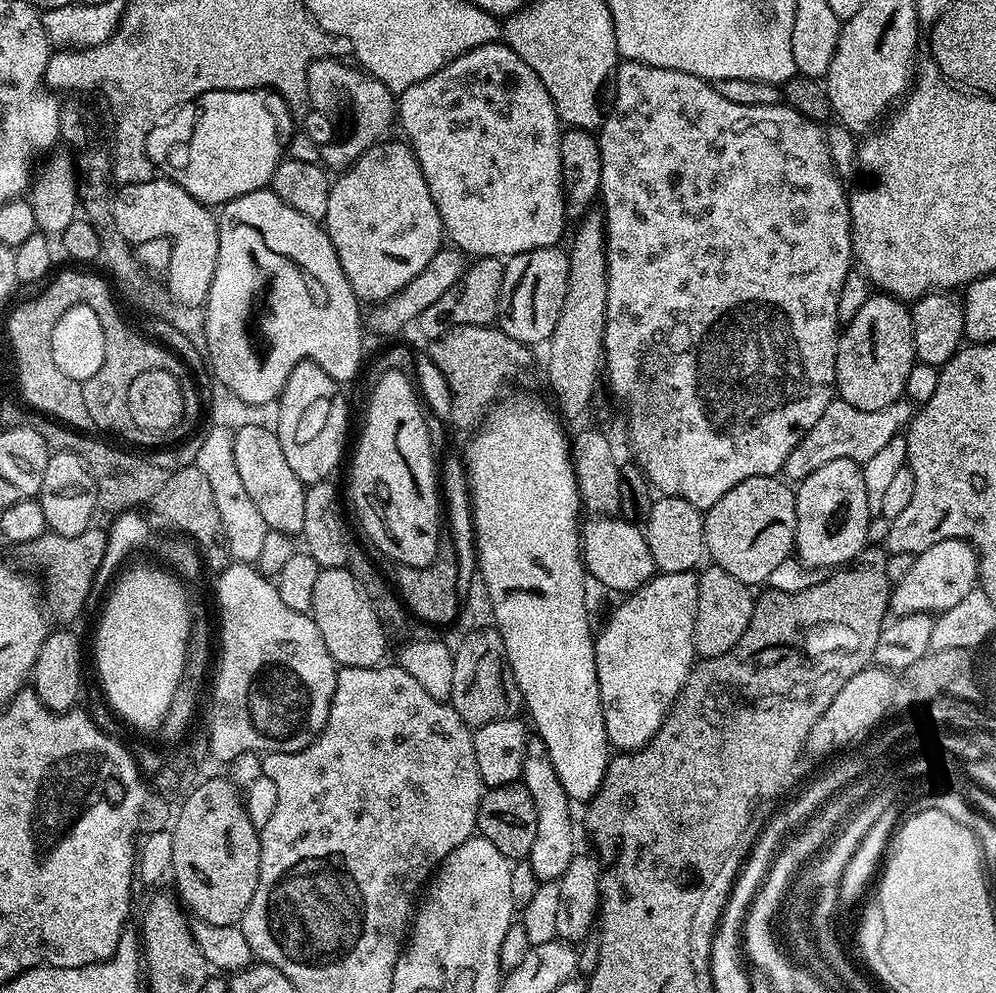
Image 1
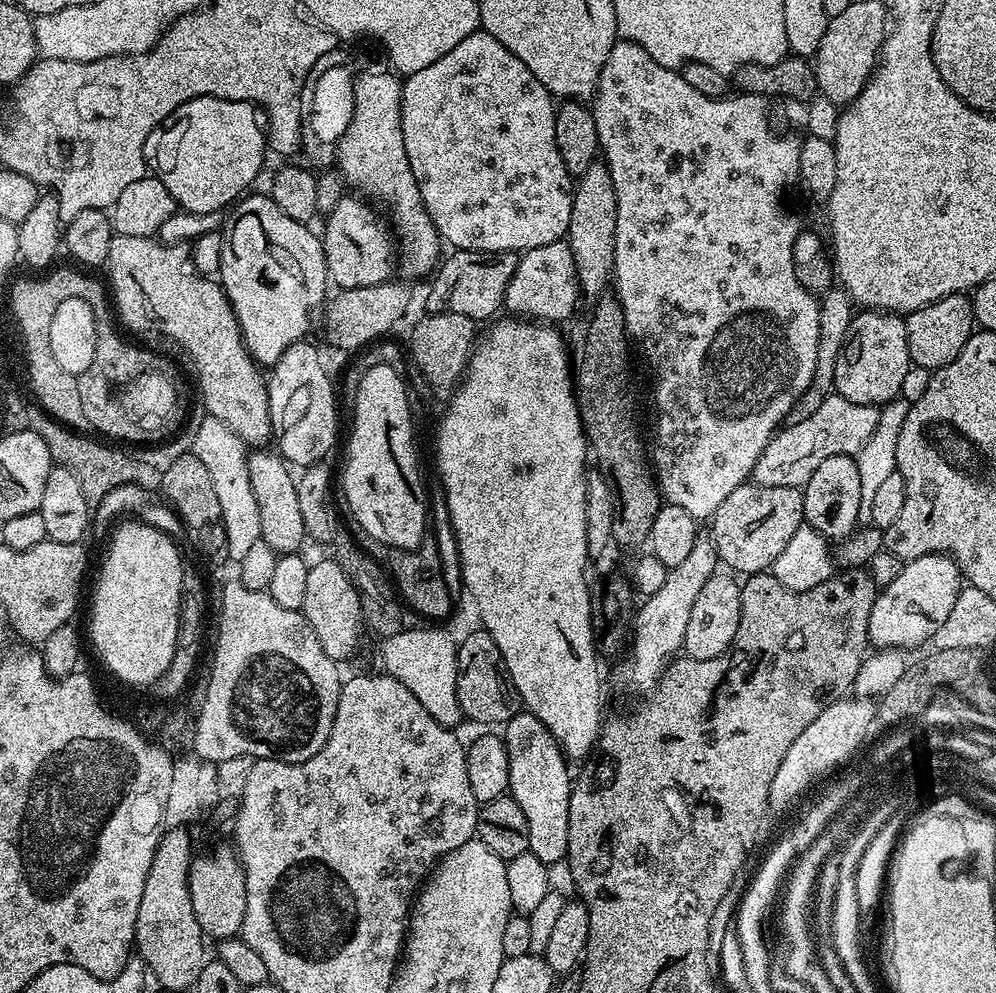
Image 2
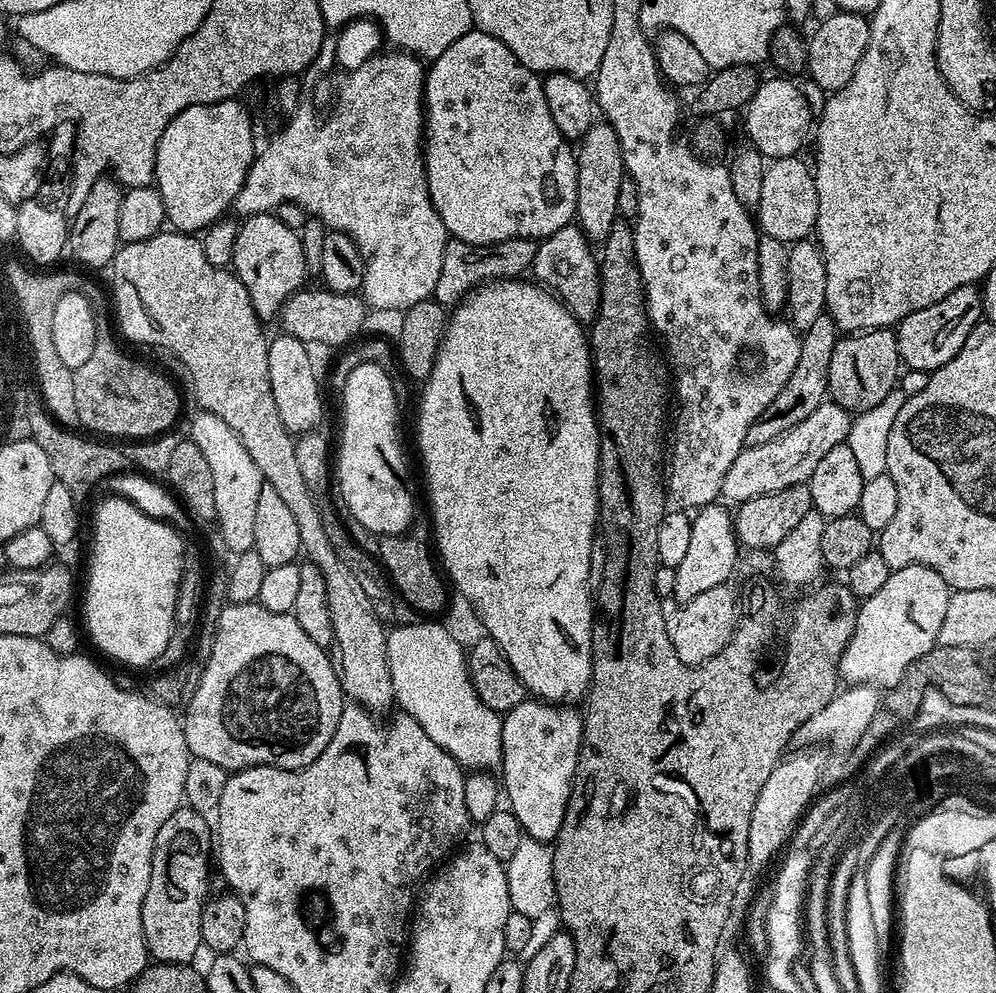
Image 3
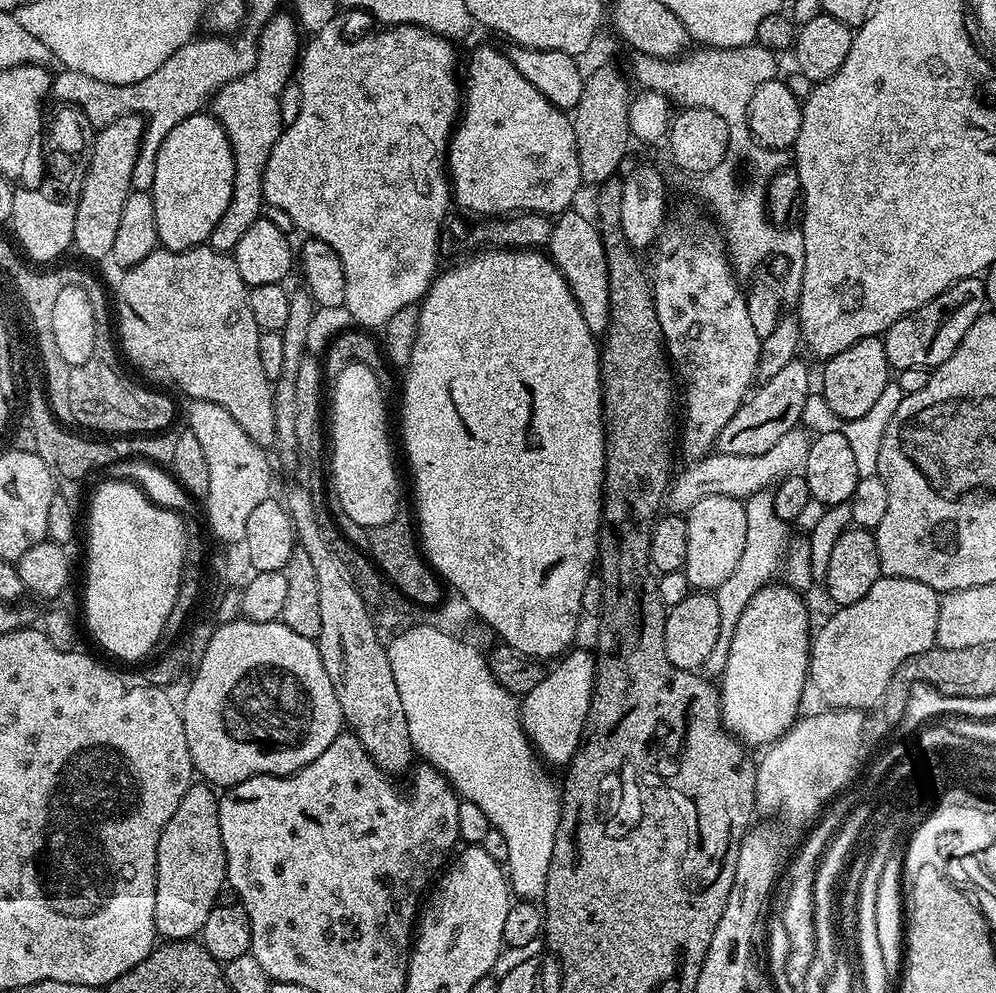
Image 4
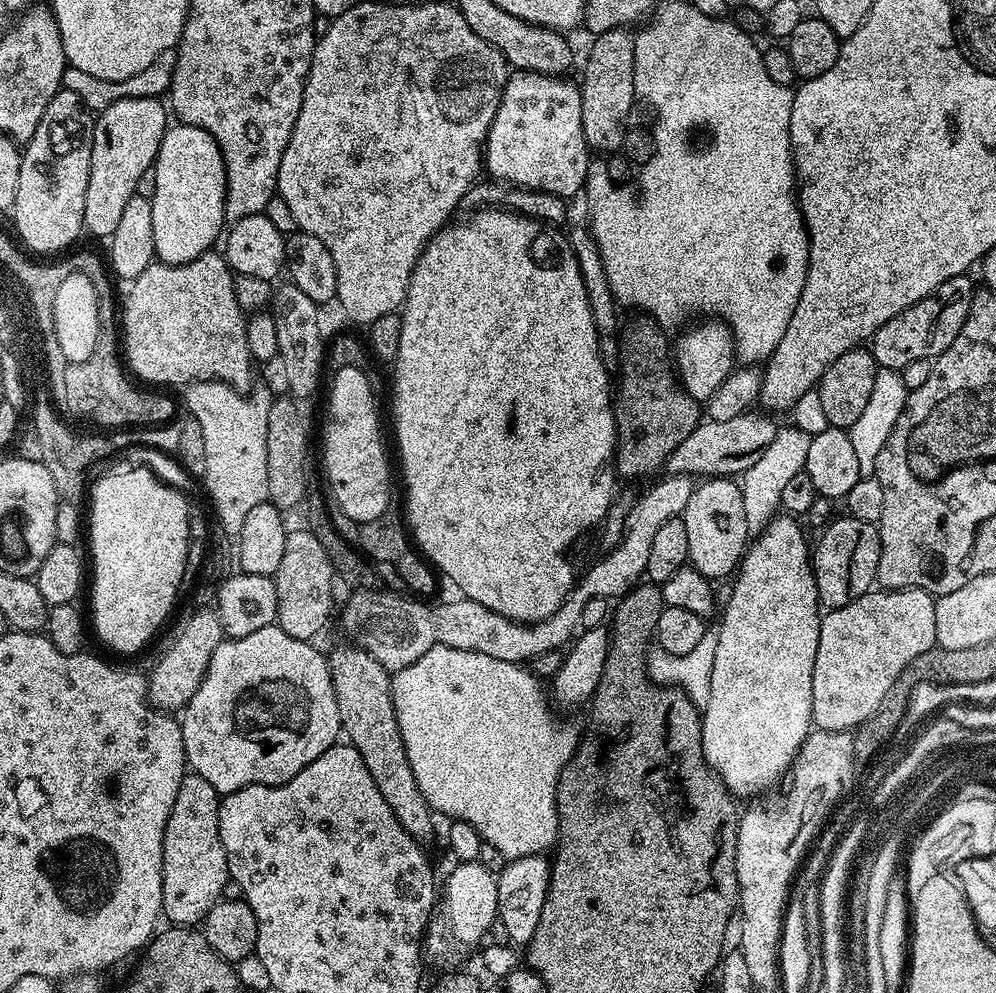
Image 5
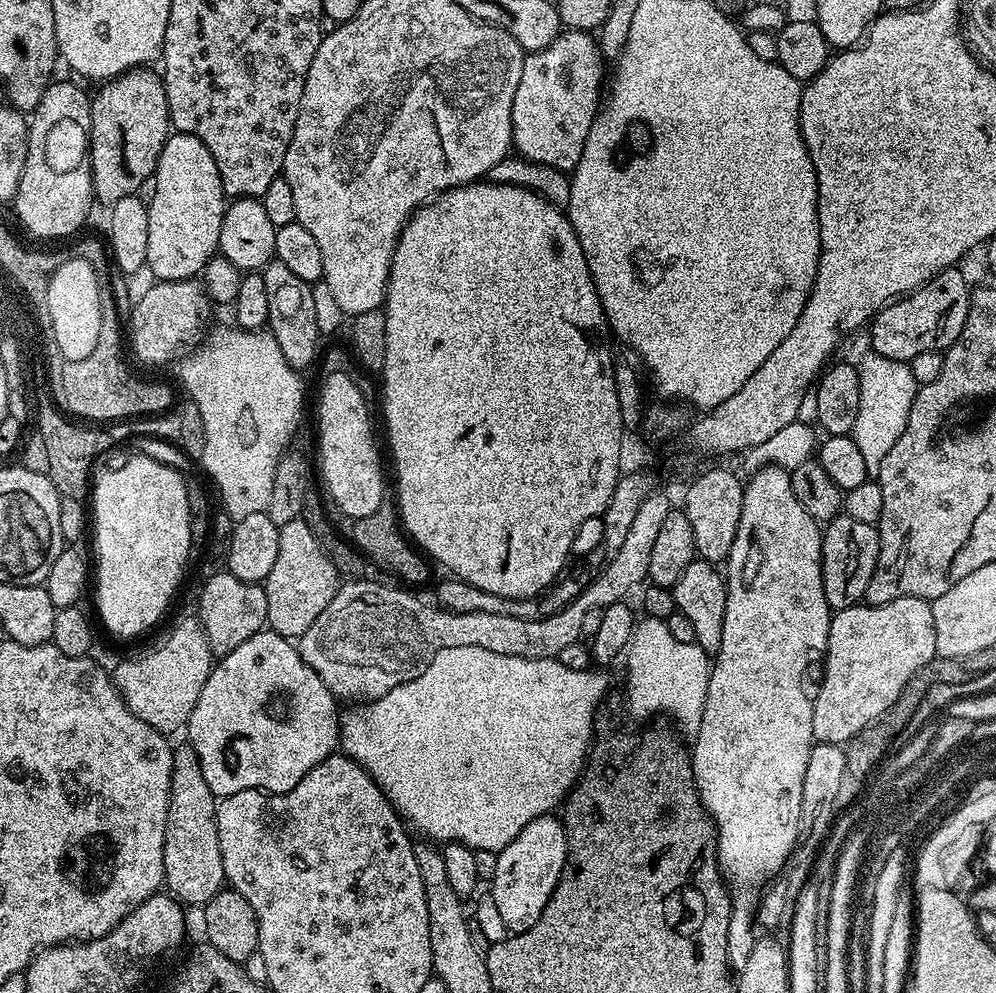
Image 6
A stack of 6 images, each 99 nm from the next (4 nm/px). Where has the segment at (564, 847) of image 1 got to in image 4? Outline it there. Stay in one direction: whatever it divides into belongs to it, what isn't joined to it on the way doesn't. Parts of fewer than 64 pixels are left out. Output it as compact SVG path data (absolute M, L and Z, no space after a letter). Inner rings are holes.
M579 646L559 657L545 671L544 677L519 701L520 725L523 726L533 749L545 765L560 764L566 766L572 761L572 755L580 748L584 736L586 718L590 710L590 698L596 681L596 658Z

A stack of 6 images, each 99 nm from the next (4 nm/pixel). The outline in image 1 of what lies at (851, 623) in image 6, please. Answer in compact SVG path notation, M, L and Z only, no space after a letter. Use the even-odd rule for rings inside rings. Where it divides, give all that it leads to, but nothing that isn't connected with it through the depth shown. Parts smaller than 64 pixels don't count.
M943 540L930 550L916 556L914 566L906 578L895 581L892 589L890 612L893 617L927 612L939 614L950 610L950 606L958 606L966 594L977 591L980 579L980 562L975 548L965 540Z

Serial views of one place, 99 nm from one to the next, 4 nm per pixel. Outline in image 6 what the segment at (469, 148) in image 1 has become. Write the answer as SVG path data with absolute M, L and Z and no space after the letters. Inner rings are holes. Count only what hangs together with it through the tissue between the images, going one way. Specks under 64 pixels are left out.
M571 30L561 31L560 36L554 38L554 42L550 42L550 46L525 55L524 65L522 66L522 82L518 82L518 91L514 94L514 110L512 111L512 142L515 151L519 153L523 159L533 160L546 166L554 166L558 170L569 174L576 169L578 166L578 158L582 158L582 146L586 146L586 134L590 134L590 126L596 120L596 113L601 111L602 108L600 87L604 84L604 64L606 64L606 57L603 52L600 51L597 37L586 32L574 32Z

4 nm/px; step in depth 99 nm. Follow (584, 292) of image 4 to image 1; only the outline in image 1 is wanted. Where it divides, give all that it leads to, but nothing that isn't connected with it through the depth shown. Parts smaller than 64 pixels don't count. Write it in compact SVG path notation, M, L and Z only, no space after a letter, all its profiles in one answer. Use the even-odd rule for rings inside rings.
M563 247L539 248L509 256L504 265L495 323L501 332L520 344L543 345L552 336L554 326L558 326L558 314L562 314L567 289L568 254Z

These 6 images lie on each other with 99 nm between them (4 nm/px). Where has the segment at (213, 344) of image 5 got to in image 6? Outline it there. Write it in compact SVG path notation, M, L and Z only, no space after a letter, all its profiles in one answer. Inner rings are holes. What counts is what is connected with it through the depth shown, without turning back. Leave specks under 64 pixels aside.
M199 279L161 280L153 284L142 299L130 308L132 348L137 358L148 364L168 364L172 359L175 361L183 357L201 339L208 308L208 294Z

